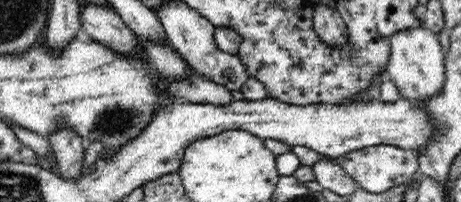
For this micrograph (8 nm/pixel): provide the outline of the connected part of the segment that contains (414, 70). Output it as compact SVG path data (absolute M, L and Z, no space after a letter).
M423 25L395 31L389 37L389 59L385 69L386 77L395 81L401 98L414 101L431 99L445 83L445 55L437 34Z

